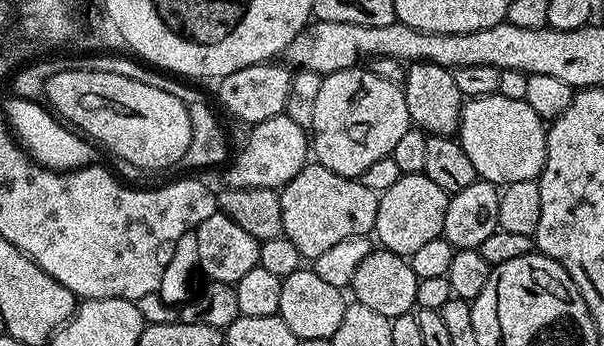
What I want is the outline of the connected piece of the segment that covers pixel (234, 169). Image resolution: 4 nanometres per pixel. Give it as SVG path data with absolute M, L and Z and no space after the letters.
M287 116L263 119L257 125L248 130L249 138L245 146L237 153L233 162L228 162L229 170L225 177L228 188L242 189L243 187L267 187L268 189L281 190L299 171L311 157L310 134L306 126L295 123L295 119Z

